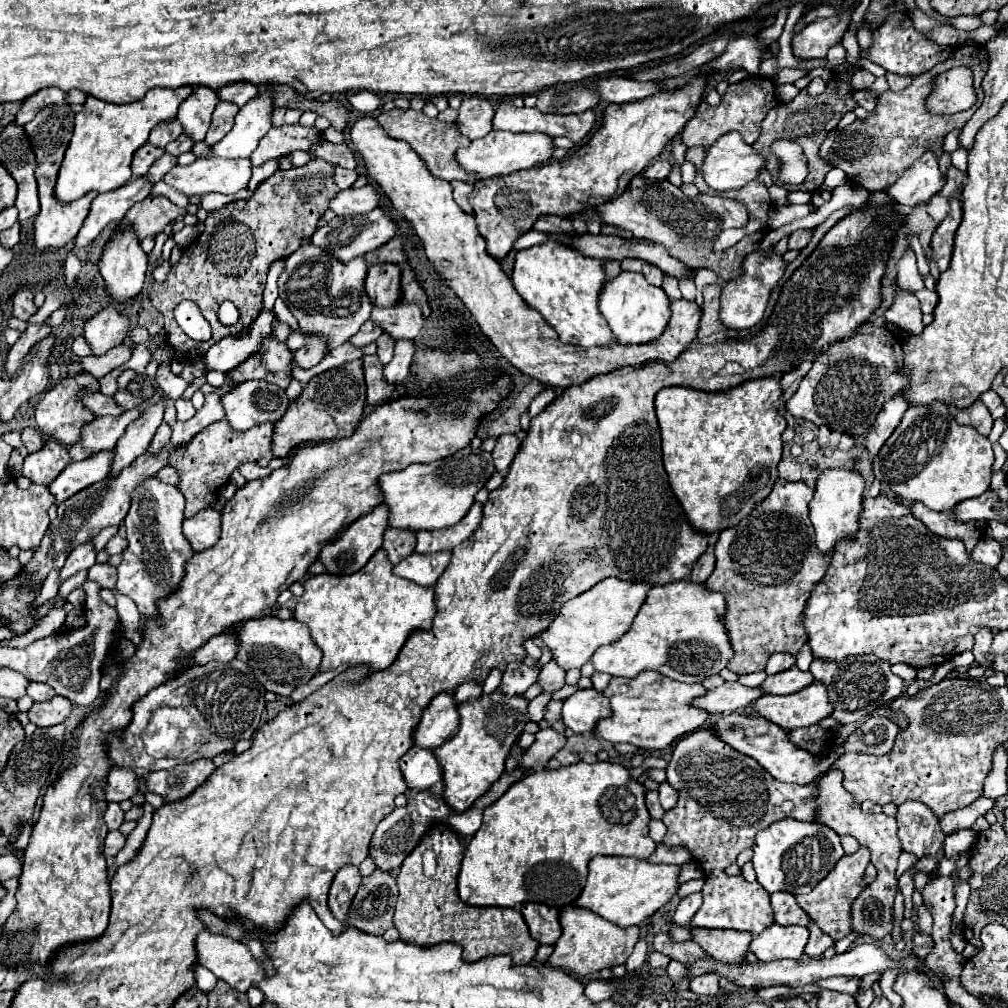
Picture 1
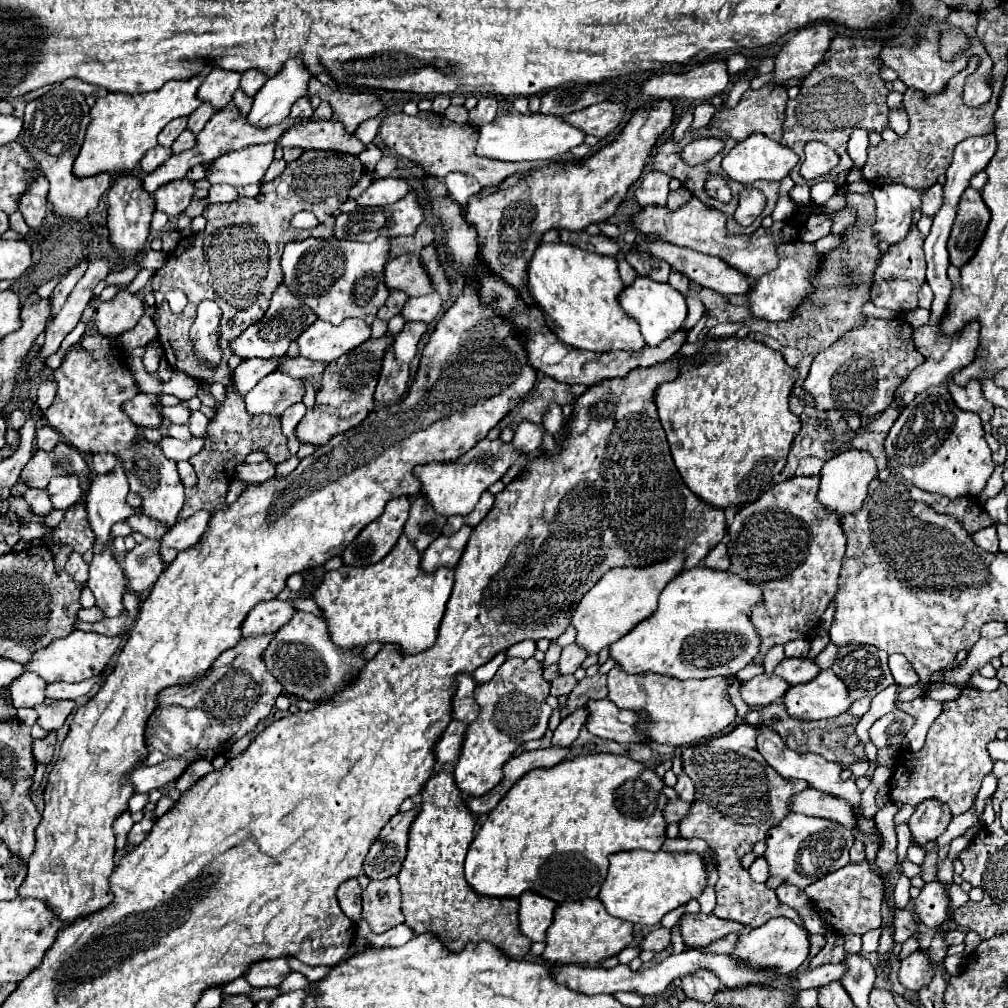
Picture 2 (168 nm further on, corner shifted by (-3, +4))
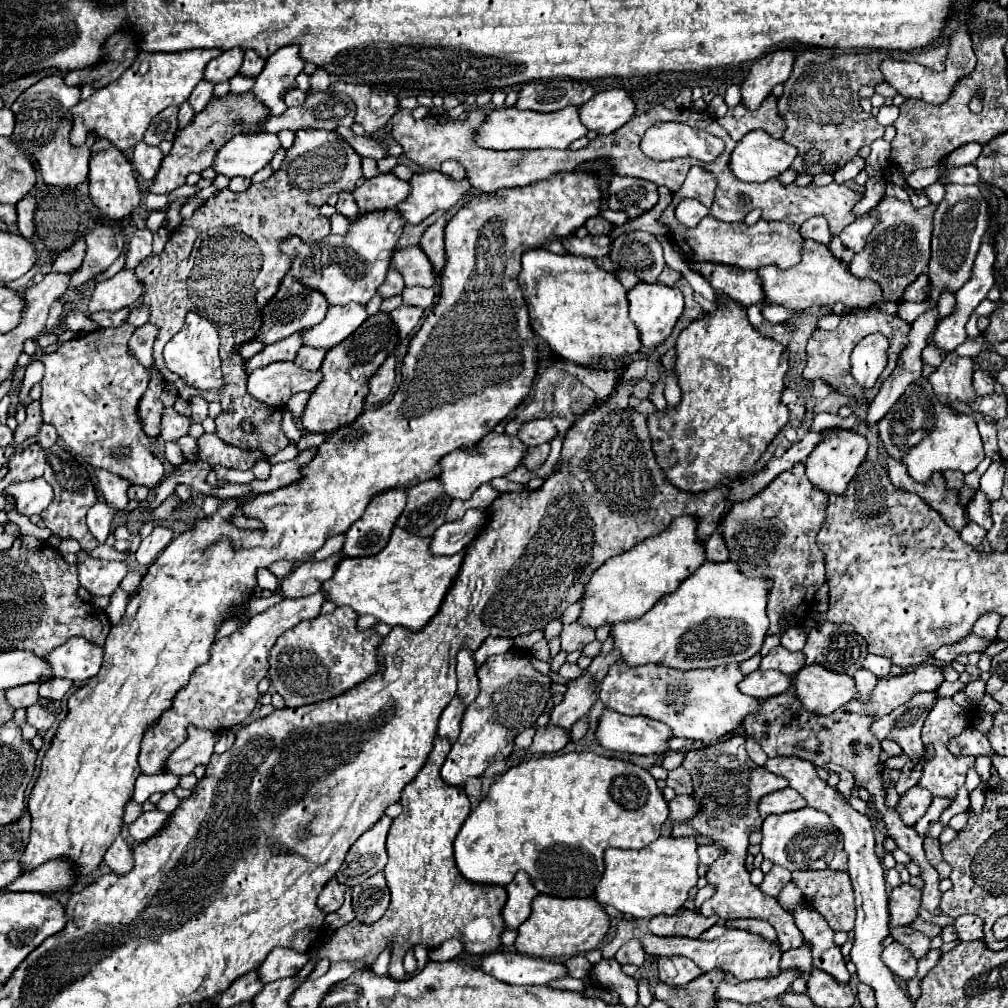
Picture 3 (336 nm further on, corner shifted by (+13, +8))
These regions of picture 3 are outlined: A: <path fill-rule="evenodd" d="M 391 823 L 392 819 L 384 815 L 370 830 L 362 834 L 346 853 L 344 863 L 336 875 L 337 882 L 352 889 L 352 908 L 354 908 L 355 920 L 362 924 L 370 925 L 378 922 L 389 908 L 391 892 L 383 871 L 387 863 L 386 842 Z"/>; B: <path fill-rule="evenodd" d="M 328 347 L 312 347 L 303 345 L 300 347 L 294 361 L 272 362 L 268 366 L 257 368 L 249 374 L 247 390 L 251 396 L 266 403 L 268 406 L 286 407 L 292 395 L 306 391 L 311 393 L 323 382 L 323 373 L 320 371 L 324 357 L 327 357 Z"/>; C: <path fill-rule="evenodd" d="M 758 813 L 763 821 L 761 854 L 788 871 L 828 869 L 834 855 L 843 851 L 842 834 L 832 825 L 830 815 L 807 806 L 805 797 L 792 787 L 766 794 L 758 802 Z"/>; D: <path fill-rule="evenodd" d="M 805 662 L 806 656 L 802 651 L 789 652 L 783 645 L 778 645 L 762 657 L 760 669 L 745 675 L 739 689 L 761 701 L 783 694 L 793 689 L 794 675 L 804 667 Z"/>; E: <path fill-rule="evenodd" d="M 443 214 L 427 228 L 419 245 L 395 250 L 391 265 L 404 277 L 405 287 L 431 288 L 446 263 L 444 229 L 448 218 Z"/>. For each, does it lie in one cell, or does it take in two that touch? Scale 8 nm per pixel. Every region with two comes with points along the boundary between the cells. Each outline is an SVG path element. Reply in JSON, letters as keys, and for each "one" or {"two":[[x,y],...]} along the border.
{"A":{"two":[[382,871],[377,871],[351,888]]},"B":{"two":[[293,361],[306,369],[319,369]]},"C":{"two":[[806,805],[800,809],[793,809],[784,813],[772,813],[763,821]]},"D":{"two":[[760,669],[778,669],[793,675]]},"E":{"two":[[419,244],[428,259],[436,273]]}}

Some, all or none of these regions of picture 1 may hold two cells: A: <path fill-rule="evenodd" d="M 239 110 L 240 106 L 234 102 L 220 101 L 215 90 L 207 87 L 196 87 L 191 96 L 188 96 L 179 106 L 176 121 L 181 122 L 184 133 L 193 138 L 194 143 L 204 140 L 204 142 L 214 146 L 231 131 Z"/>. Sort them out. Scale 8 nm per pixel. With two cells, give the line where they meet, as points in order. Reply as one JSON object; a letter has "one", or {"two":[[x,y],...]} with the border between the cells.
{"A":{"two":[[219,100],[211,114],[211,120],[204,139]]}}

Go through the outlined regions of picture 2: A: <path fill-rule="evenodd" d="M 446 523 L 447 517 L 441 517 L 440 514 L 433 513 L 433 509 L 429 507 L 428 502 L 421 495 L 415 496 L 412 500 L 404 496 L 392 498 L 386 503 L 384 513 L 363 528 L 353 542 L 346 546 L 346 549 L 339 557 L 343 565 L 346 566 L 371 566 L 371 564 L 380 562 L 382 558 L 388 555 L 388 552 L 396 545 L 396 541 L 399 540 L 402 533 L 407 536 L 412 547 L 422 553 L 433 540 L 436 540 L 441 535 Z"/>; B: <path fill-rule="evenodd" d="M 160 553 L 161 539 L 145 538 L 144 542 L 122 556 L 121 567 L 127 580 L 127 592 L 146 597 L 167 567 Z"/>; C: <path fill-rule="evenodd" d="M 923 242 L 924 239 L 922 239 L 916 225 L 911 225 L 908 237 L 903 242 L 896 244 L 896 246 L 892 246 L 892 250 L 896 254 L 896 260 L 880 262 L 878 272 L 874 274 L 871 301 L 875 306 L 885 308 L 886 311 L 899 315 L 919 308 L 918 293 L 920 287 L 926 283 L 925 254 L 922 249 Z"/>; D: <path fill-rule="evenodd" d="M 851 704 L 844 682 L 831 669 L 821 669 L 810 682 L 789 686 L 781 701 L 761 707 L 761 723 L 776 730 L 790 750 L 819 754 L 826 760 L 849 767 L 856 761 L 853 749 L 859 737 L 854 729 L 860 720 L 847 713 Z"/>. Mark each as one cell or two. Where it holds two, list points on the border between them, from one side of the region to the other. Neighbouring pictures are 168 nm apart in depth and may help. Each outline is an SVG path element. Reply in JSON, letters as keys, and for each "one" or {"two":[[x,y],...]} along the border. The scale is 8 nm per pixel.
{"A":{"two":[[411,500],[402,529],[403,532]]},"B":"one","C":"one","D":{"two":[[781,700],[784,709],[800,720],[819,720],[846,713]]}}

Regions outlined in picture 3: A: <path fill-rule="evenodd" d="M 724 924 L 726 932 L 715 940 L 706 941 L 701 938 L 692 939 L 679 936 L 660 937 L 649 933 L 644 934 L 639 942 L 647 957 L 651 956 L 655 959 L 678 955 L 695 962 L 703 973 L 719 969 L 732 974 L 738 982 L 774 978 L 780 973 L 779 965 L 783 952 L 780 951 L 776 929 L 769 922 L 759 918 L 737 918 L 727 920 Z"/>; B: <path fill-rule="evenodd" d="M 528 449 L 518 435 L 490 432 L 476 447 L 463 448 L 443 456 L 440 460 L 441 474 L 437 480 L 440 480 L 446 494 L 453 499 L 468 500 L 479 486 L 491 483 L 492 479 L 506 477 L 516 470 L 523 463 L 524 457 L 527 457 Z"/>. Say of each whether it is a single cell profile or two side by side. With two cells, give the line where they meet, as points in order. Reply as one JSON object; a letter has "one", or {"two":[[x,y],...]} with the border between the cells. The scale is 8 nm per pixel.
{"A":{"two":[[726,929],[746,929],[758,934],[769,942],[777,942]]},"B":"one"}

